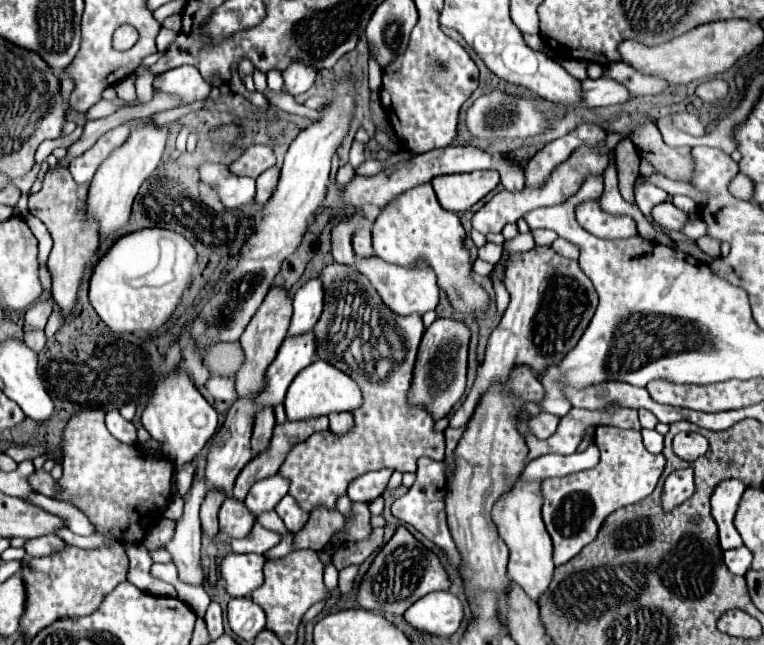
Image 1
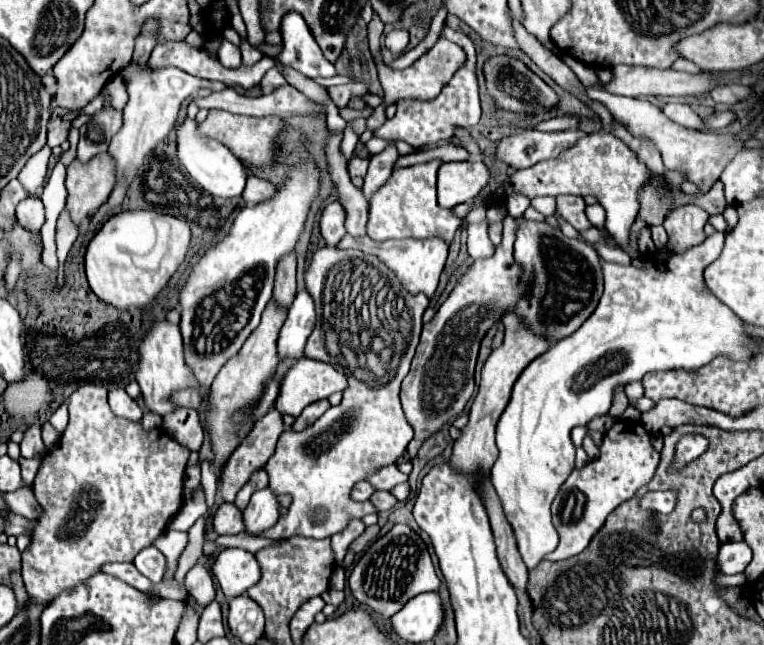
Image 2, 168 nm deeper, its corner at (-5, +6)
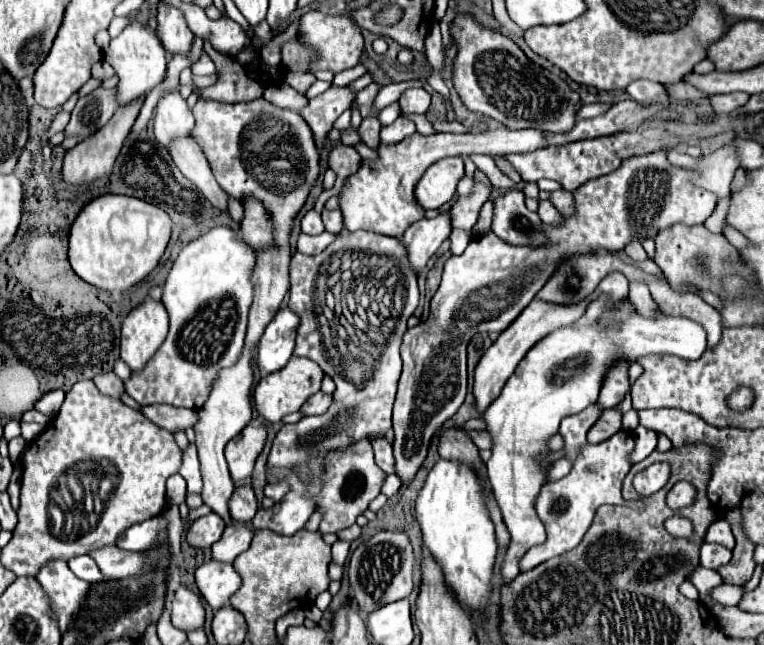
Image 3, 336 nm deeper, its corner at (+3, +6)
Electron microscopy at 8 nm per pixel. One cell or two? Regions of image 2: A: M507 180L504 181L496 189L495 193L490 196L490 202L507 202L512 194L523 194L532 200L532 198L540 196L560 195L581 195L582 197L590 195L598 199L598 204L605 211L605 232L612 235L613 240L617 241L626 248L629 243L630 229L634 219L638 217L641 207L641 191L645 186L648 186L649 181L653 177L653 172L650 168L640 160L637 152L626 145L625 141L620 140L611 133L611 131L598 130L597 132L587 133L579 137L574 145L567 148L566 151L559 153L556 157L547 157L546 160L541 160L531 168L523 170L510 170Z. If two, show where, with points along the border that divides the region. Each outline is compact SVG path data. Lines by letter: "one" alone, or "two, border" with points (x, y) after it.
A: one

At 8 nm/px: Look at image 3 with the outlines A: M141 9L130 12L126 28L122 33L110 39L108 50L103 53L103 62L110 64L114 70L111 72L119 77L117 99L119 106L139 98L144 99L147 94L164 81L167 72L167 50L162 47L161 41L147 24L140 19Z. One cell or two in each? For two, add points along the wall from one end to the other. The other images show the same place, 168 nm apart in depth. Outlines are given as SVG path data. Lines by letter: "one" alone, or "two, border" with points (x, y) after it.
A: one

